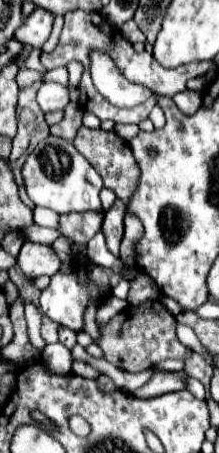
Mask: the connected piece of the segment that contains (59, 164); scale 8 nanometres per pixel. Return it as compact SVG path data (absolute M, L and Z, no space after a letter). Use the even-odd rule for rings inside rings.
M48 136L42 140L26 158L22 166L22 178L30 200L36 206L50 208L58 214L74 212L74 210L102 210L100 206L100 174L90 166L90 162L72 146L72 142Z

